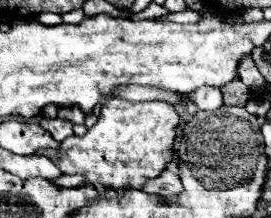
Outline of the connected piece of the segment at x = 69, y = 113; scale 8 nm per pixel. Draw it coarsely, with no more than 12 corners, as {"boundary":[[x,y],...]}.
{"boundary":[[61,106],[59,116],[73,124],[83,124],[85,116],[77,106]]}

